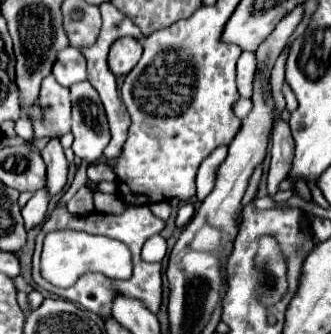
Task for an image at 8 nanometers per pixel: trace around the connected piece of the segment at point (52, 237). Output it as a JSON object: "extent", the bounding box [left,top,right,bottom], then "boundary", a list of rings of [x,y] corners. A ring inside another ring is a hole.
{"extent":[40,229,132,286],"boundary":[[[58,229],[46,235],[40,264],[41,275],[56,286],[72,286],[80,275],[88,272],[102,273],[112,279],[128,279],[132,275],[132,257],[128,245],[74,229]]]}

